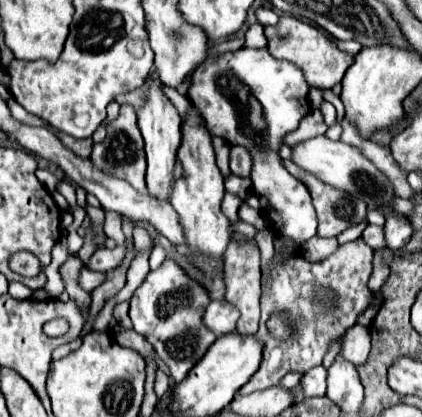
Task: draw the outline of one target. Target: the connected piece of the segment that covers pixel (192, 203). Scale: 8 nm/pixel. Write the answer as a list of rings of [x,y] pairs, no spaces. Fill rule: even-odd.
[[[194,106],[188,108],[186,118],[182,122],[182,142],[178,150],[178,162],[184,168],[184,174],[180,180],[174,182],[174,190],[170,194],[170,204],[180,214],[180,222],[186,234],[186,244],[194,250],[192,262],[200,266],[204,272],[214,274],[222,268],[222,258],[228,242],[230,242],[230,222],[220,210],[220,202],[224,198],[224,176],[220,174],[216,166],[216,156],[212,148],[212,134],[206,130],[204,118],[198,114]]]

